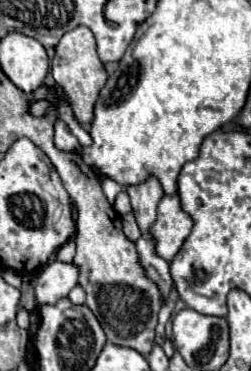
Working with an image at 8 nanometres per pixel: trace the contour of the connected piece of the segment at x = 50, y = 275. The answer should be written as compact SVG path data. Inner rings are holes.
M51 262L47 264L35 284L37 302L57 302L67 296L79 280L79 266L73 262Z

